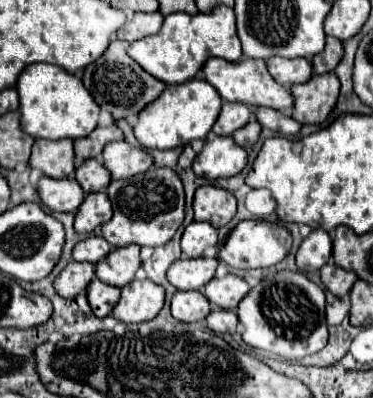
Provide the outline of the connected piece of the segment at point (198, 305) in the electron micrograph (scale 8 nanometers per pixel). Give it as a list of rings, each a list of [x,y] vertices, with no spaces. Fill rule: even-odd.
[[[177,291],[171,299],[171,315],[183,323],[201,321],[209,311],[211,305],[201,291]]]

